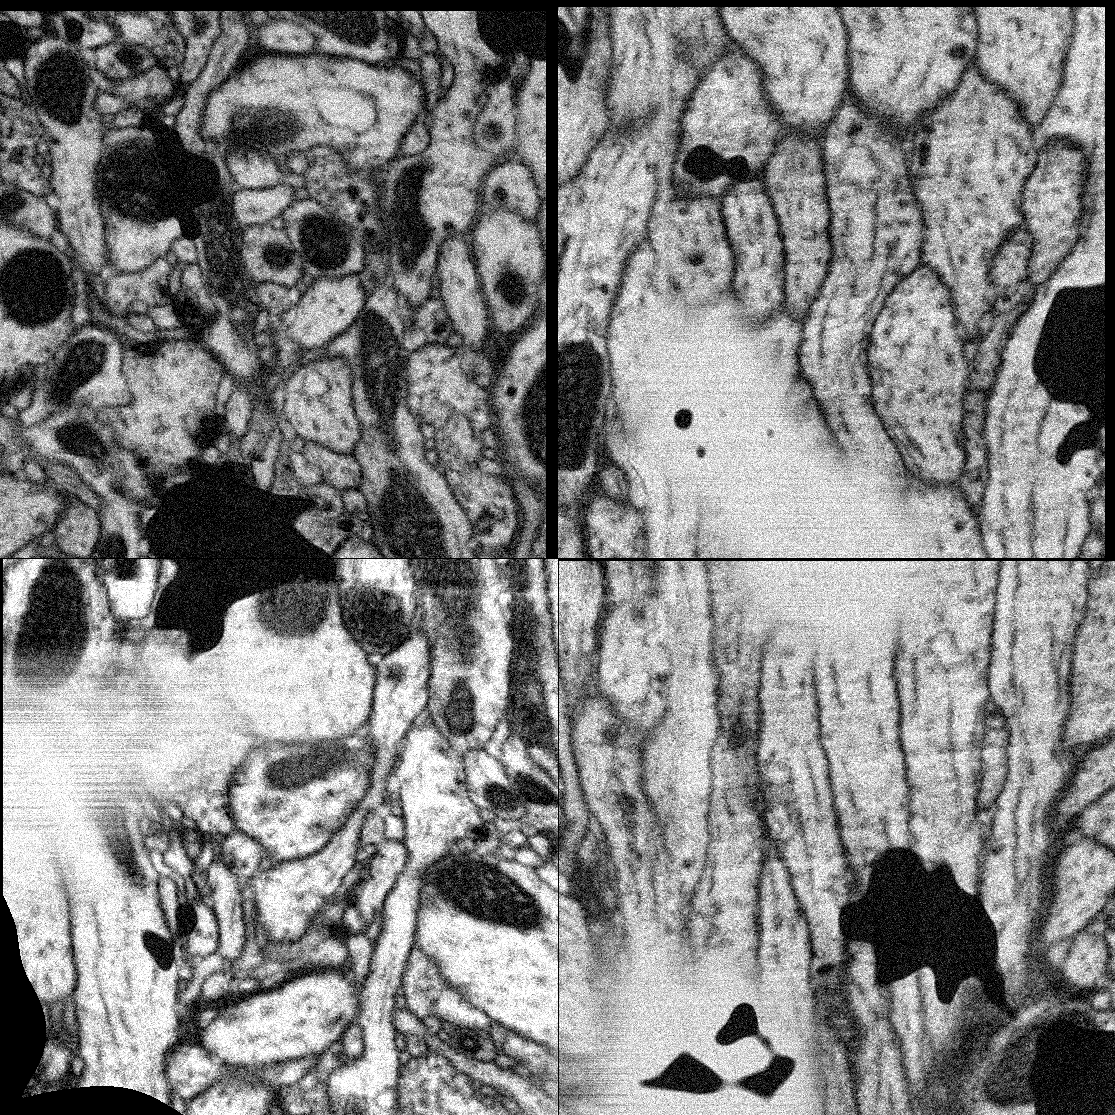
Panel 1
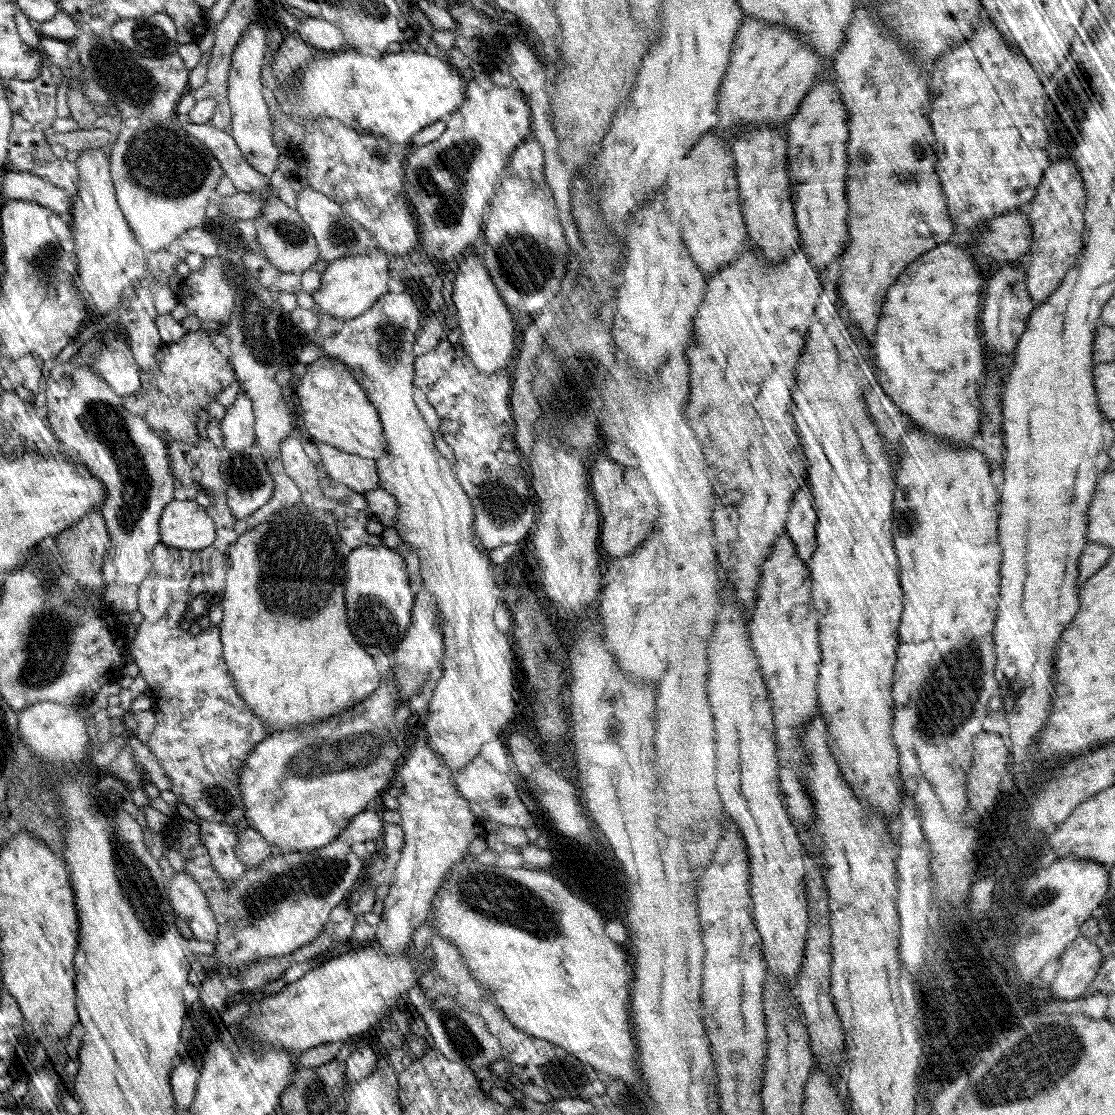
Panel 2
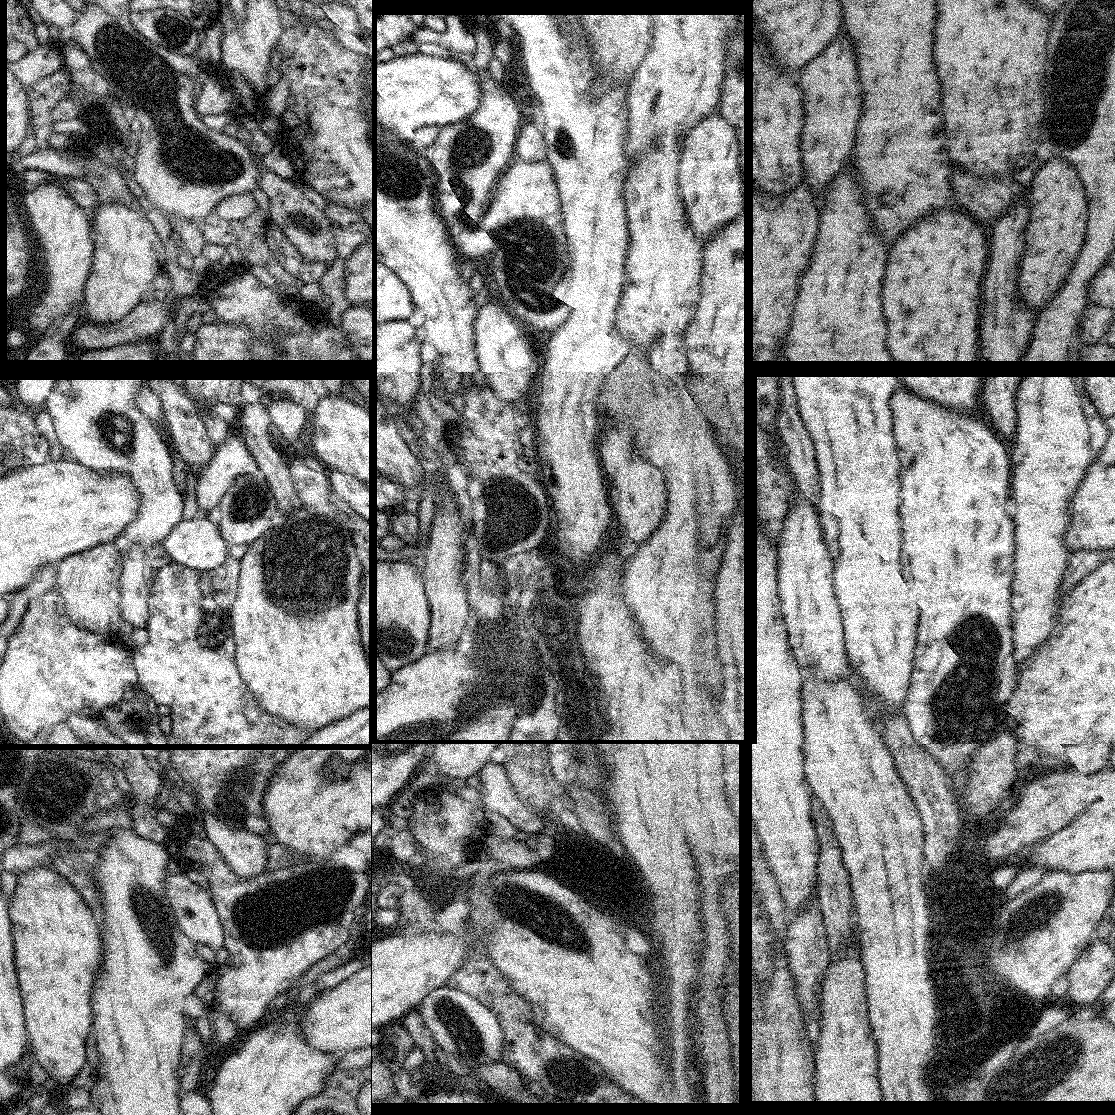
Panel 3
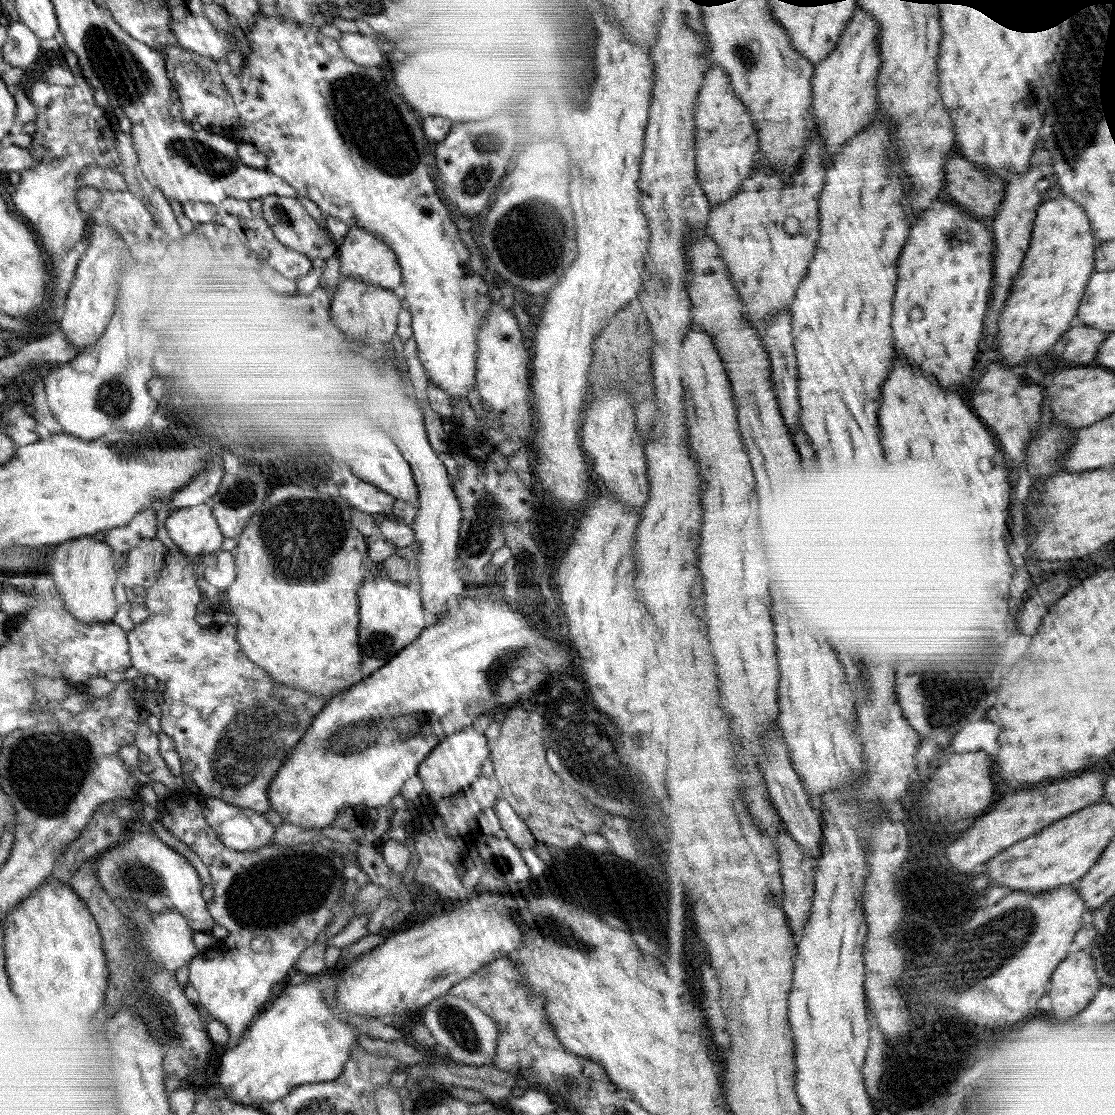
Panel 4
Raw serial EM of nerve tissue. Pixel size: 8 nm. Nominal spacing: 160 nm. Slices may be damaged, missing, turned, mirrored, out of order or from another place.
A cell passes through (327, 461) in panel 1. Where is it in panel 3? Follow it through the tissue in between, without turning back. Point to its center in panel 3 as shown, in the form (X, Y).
(384, 494)

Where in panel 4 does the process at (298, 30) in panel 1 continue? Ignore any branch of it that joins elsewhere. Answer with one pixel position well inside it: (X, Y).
(361, 49)

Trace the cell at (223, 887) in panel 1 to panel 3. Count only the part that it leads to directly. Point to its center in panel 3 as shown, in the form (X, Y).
(245, 854)

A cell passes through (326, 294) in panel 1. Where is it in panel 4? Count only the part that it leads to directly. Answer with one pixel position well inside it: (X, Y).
(361, 256)

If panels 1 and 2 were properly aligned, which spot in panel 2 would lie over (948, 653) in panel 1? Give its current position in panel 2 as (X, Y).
(947, 650)

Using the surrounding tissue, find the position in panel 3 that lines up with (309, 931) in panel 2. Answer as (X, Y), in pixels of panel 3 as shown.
(318, 947)

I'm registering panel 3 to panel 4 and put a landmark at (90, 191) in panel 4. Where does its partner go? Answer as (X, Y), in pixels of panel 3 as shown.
(106, 189)

